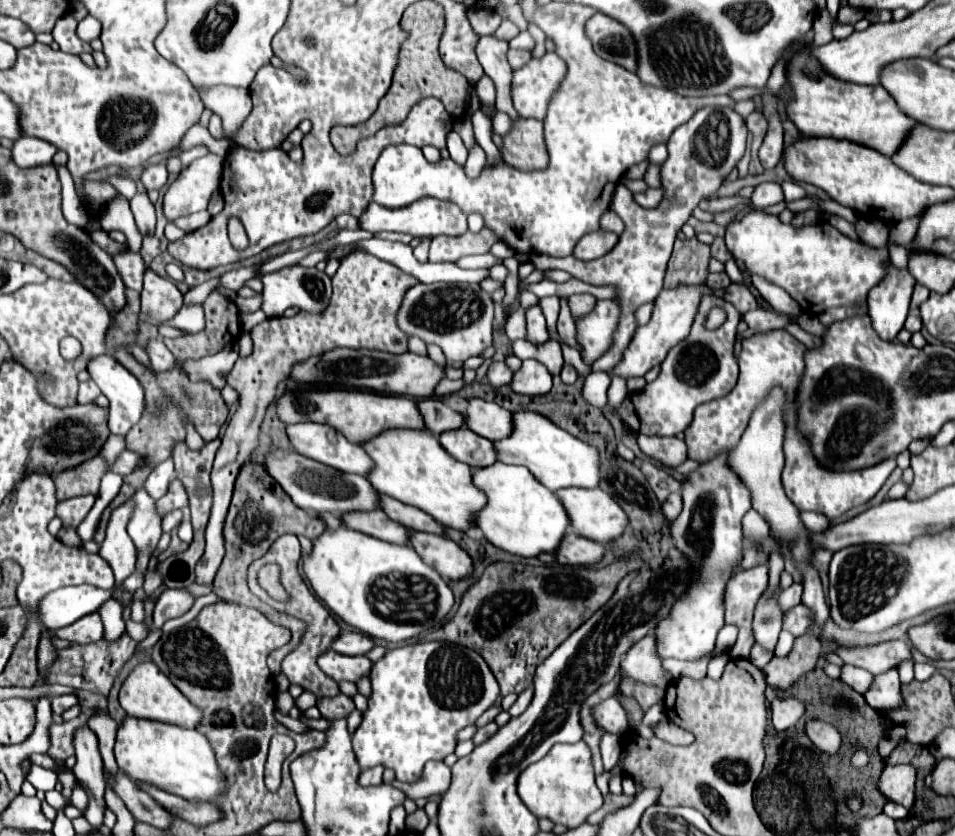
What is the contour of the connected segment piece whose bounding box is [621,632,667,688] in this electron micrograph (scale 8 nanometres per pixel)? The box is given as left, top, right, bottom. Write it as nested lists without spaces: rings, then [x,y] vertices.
[[[655,632],[647,634],[631,650],[627,650],[627,656],[621,660],[621,674],[653,686],[667,686],[661,660],[659,656],[655,656]]]

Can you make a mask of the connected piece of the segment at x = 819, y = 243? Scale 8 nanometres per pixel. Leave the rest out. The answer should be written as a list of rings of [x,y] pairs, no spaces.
[[[751,212],[741,222],[729,224],[725,242],[729,252],[743,260],[751,274],[763,276],[771,284],[781,286],[799,302],[803,312],[815,316],[825,308],[853,302],[853,294],[867,294],[869,288],[885,276],[885,264],[889,260],[887,248],[871,248],[855,242],[833,228],[827,220],[803,228],[791,228],[791,224],[783,224],[777,216],[763,212]]]

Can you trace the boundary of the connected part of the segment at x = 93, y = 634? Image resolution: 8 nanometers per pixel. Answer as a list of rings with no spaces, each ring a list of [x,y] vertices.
[[[98,613],[87,614],[79,618],[75,624],[69,624],[67,628],[61,628],[57,632],[57,638],[75,642],[75,644],[91,644],[101,640],[103,636],[103,624]]]

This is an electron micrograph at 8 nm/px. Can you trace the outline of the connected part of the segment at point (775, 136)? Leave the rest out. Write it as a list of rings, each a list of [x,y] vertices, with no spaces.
[[[765,94],[765,118],[769,120],[769,130],[767,130],[767,136],[763,140],[763,146],[759,150],[761,154],[761,162],[763,162],[763,168],[773,168],[779,158],[781,158],[781,152],[783,152],[783,128],[781,128],[781,120],[779,120],[779,114],[775,112],[775,100],[771,94]]]

